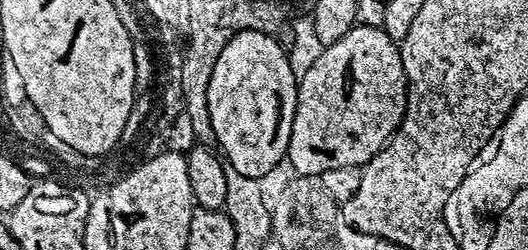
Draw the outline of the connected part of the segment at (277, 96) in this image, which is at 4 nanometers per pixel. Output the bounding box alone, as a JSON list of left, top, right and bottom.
[208,30,298,178]

